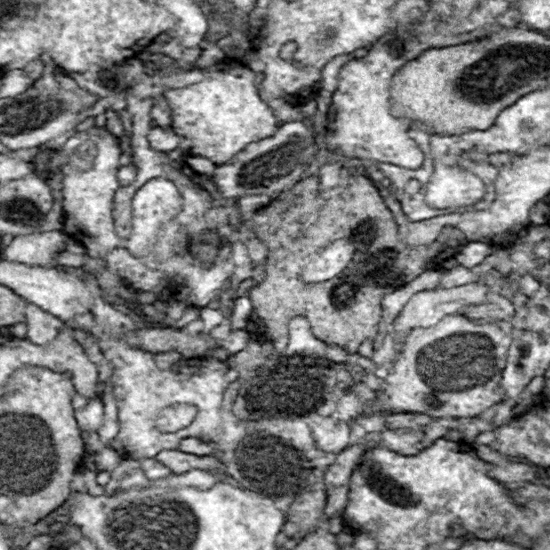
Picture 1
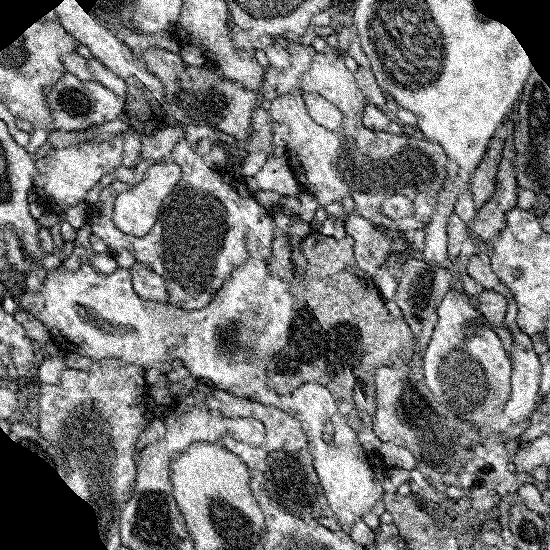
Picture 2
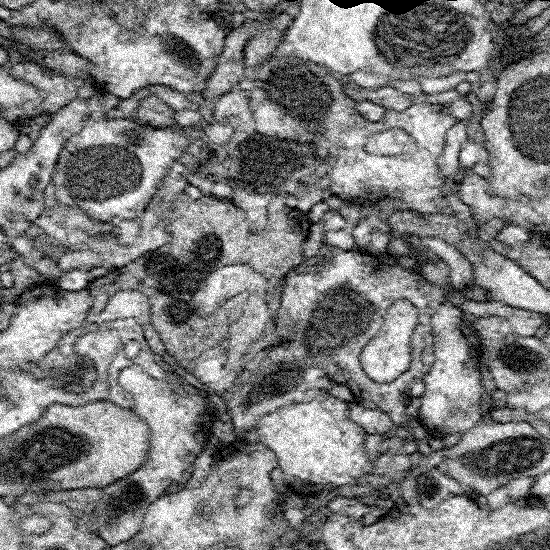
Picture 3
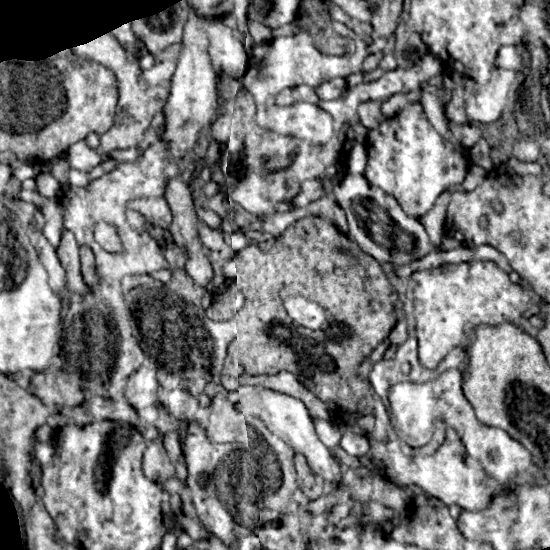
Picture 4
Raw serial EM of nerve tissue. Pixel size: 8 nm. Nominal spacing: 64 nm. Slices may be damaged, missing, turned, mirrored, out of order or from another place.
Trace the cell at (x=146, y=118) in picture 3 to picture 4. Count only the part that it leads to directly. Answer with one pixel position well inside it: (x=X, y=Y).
(x=171, y=442)

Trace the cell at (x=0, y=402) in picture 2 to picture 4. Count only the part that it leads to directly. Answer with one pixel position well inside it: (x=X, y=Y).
(x=526, y=151)

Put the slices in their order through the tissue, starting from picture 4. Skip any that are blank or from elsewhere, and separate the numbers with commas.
4, 1, 3, 2

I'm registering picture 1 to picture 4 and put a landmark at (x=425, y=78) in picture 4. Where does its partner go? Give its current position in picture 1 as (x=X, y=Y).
(x=145, y=77)

